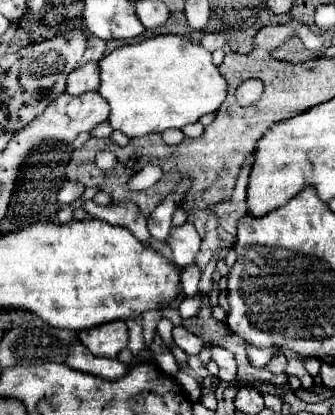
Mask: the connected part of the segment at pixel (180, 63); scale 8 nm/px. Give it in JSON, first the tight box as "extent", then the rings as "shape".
{"extent":[98,36,226,138],"shape":[[[154,36],[138,44],[126,44],[112,50],[98,62],[100,72],[100,96],[110,104],[110,126],[124,132],[128,138],[146,136],[152,132],[164,132],[168,128],[184,128],[198,122],[204,114],[216,112],[226,98],[226,80],[212,64],[212,54],[202,46],[192,44],[184,36]]]}

